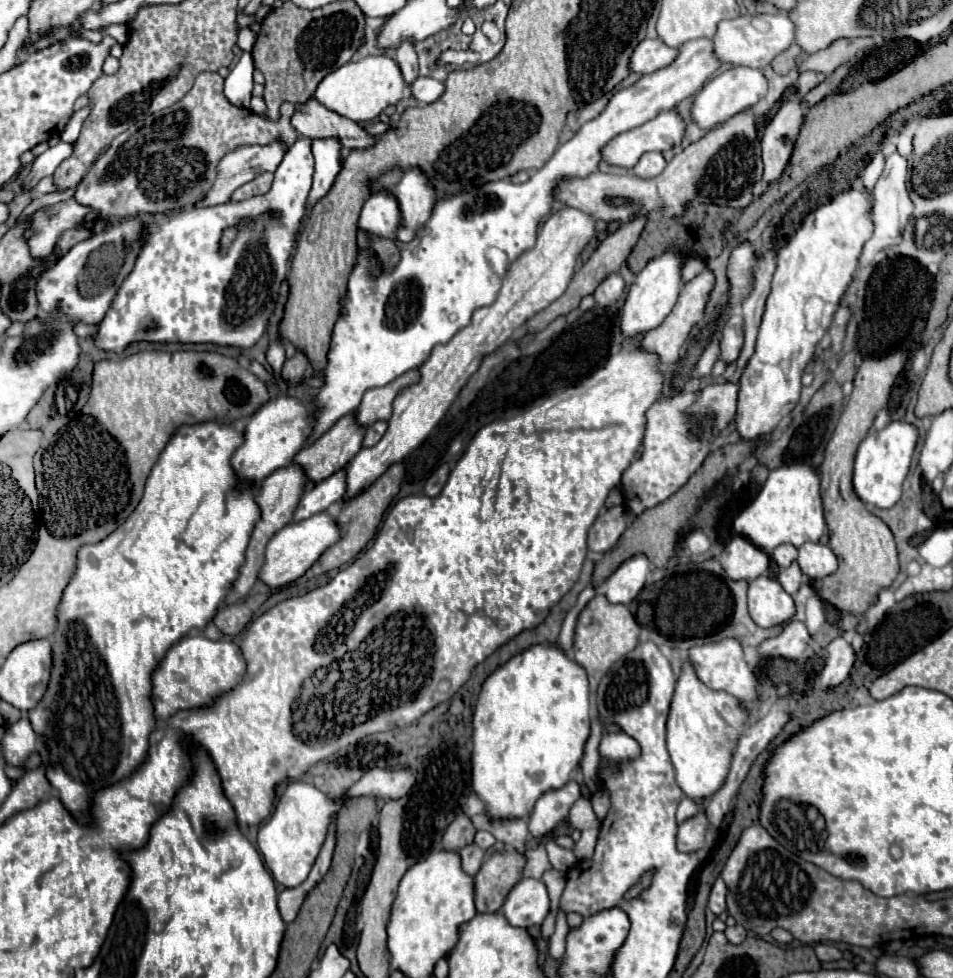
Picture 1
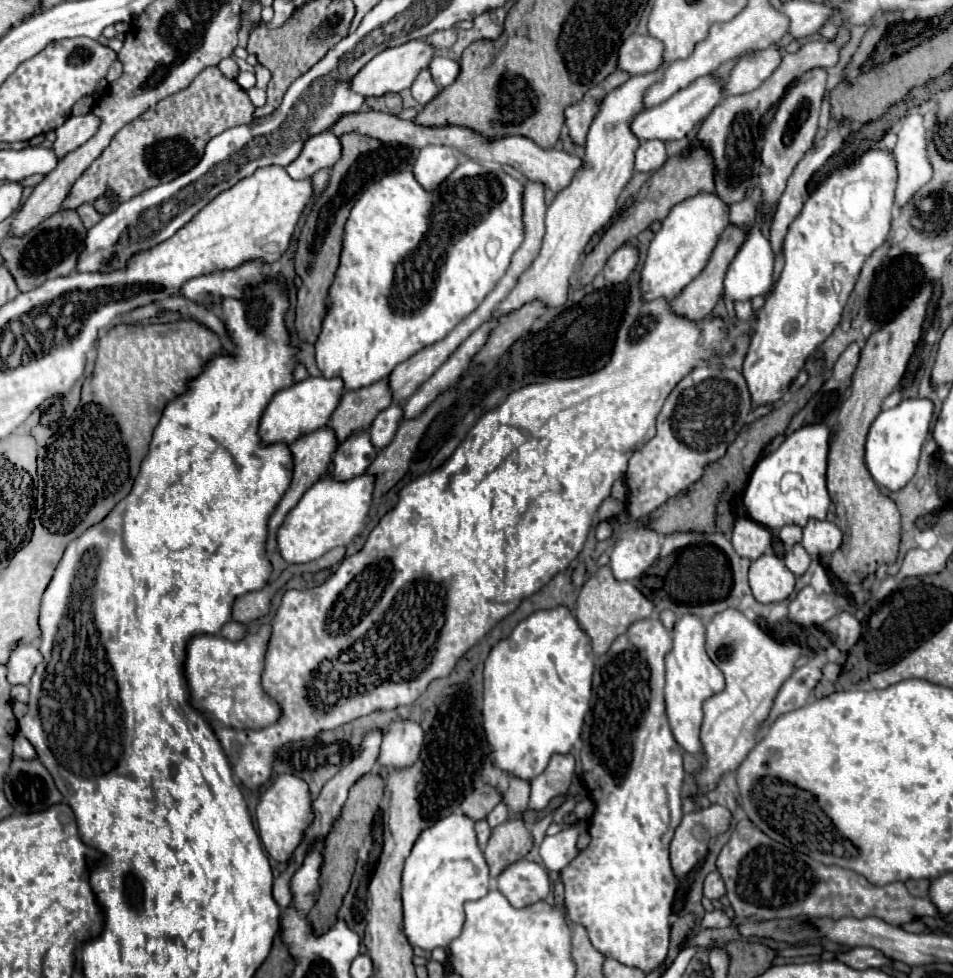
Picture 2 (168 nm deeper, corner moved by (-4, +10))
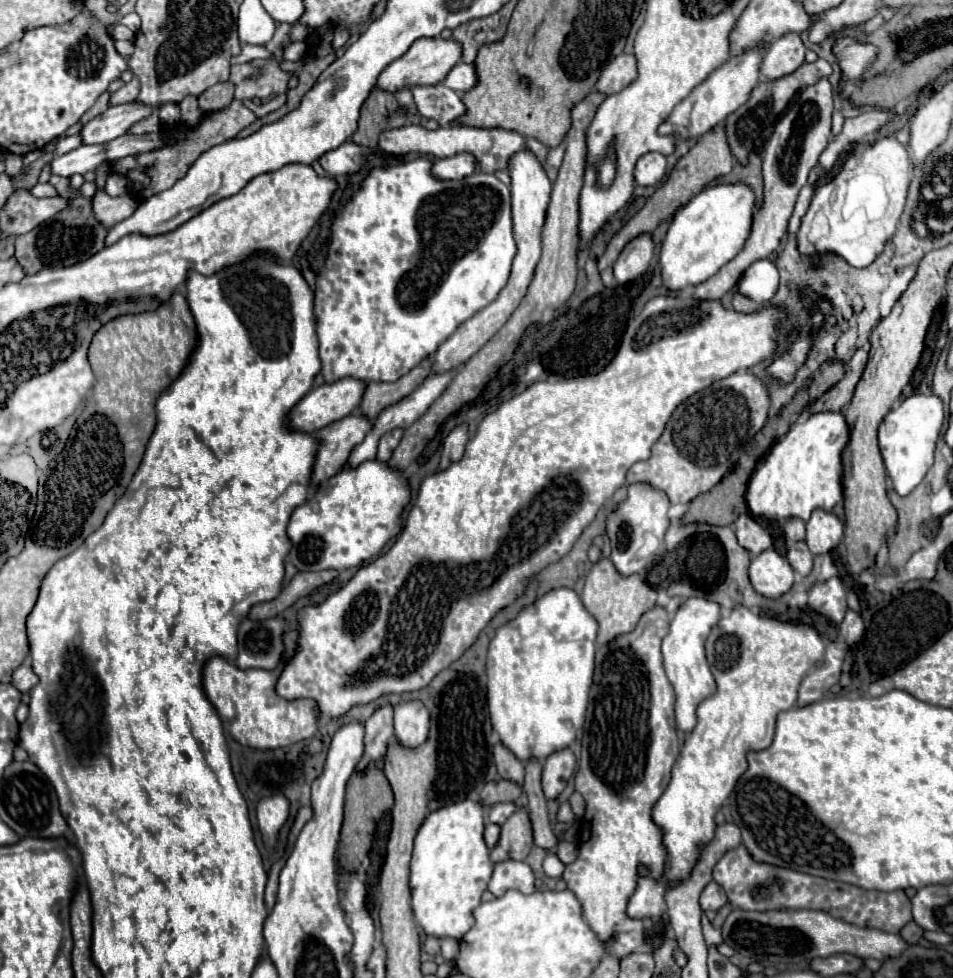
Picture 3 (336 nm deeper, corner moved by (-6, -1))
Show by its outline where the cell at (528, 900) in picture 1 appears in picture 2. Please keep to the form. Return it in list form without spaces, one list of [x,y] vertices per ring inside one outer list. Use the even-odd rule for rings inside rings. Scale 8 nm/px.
[[[520,858],[510,866],[506,866],[496,878],[496,882],[498,890],[516,908],[544,900],[550,892],[548,872],[540,864],[530,862],[526,858]]]

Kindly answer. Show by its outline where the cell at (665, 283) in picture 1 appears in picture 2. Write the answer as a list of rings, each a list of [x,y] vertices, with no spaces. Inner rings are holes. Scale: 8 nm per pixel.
[[[698,192],[696,196],[676,204],[670,214],[662,220],[660,230],[650,242],[648,256],[642,270],[642,292],[644,300],[668,298],[672,300],[690,280],[694,280],[704,266],[712,250],[718,244],[720,234],[730,224],[730,206],[714,192]]]

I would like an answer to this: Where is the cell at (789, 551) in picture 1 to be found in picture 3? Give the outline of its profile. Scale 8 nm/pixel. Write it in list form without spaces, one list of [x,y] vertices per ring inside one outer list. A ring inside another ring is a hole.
[[[788,519],[784,527],[784,537],[788,543],[798,543],[804,541],[804,531],[806,531],[806,523],[802,519]]]

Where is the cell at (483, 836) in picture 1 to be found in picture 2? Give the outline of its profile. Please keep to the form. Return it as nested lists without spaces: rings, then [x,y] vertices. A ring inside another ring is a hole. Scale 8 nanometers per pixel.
[[[500,802],[490,814],[488,814],[488,824],[492,826],[492,828],[496,828],[498,824],[502,824],[502,822],[506,822],[508,820],[508,804],[506,802]]]

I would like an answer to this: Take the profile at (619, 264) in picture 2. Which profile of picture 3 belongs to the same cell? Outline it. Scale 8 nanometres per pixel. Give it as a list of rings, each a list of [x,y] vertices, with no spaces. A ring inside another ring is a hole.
[[[640,235],[632,239],[614,263],[616,281],[620,285],[634,281],[648,269],[652,257],[654,257],[654,243],[650,235]]]

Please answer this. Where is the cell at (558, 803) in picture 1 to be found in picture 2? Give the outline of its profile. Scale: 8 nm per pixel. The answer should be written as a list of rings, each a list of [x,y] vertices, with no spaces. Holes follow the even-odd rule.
[[[554,754],[546,766],[546,770],[532,778],[532,794],[530,808],[544,810],[546,804],[560,794],[566,794],[574,776],[574,756],[572,754]]]

